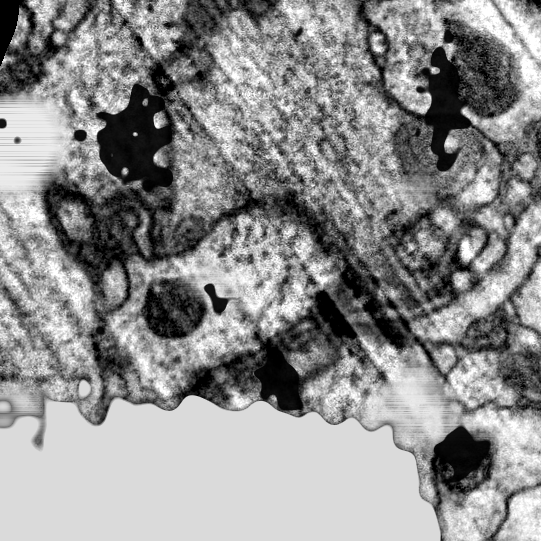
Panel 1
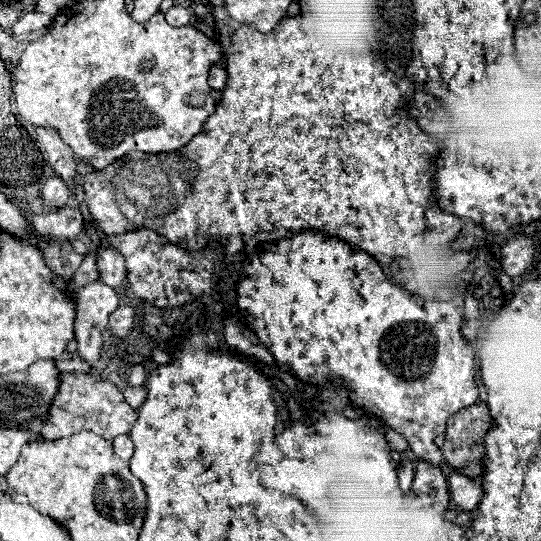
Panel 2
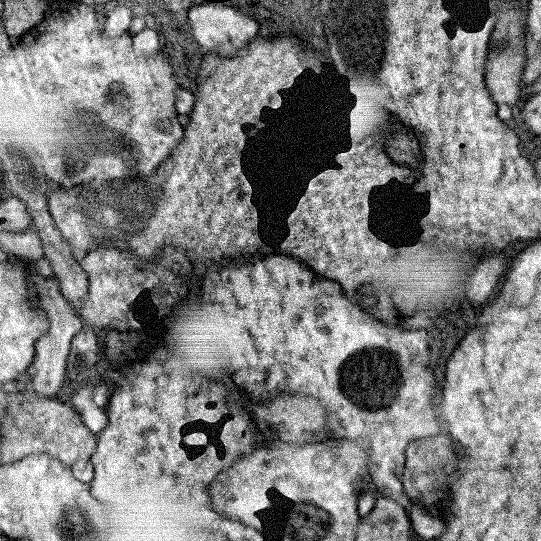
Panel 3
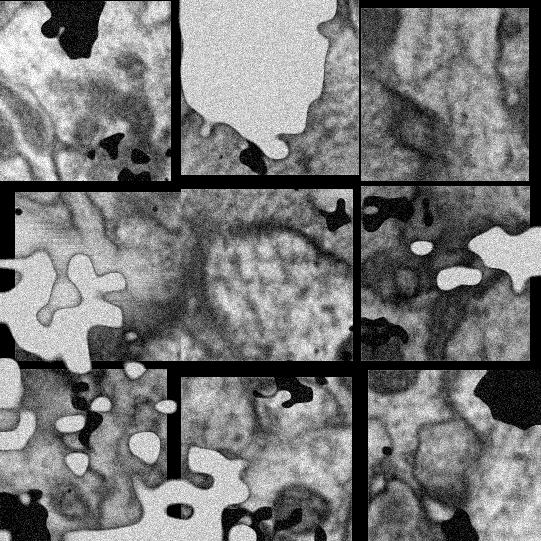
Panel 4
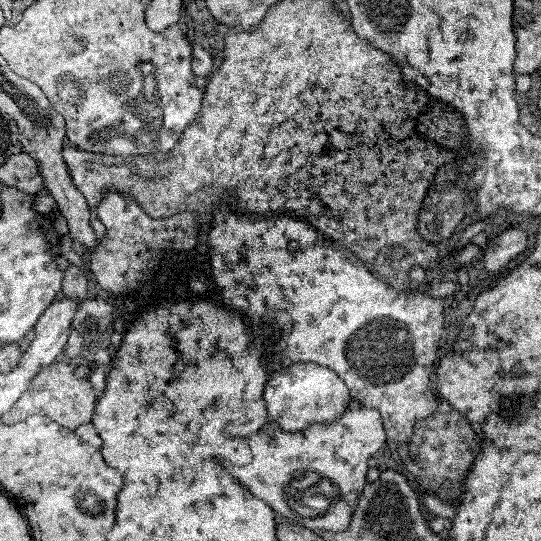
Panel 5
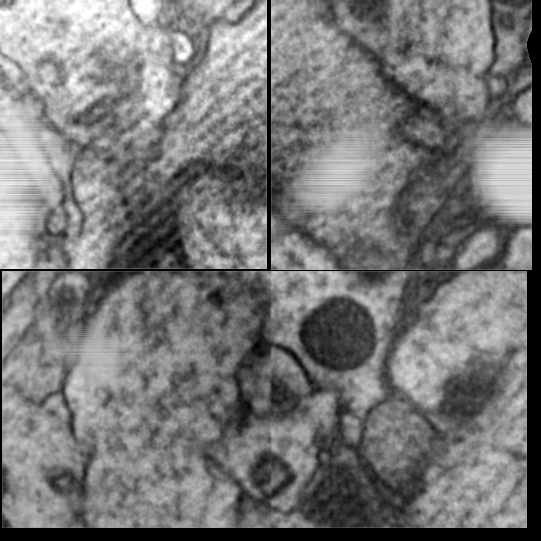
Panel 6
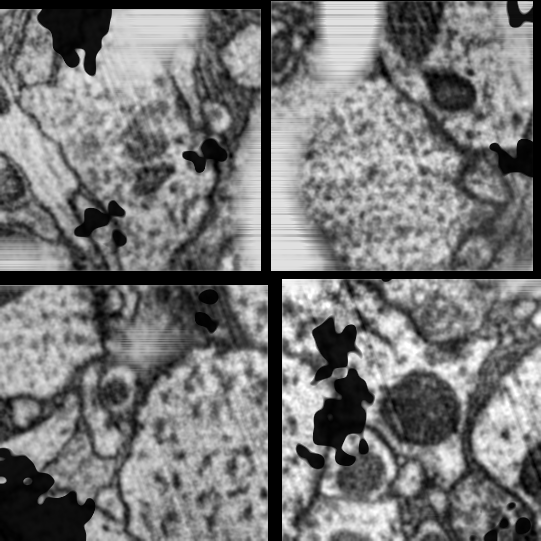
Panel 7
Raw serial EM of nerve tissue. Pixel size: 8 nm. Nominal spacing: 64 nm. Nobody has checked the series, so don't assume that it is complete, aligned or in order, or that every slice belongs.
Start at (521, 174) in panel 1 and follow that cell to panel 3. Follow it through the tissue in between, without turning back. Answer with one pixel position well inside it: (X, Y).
(13, 215)

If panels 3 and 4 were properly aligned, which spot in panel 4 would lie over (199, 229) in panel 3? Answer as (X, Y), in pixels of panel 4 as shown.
(207, 203)

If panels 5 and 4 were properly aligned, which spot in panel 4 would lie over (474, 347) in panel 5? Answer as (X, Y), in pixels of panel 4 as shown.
(463, 352)

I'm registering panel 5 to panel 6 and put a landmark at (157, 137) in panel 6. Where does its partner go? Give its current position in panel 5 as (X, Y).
(178, 151)

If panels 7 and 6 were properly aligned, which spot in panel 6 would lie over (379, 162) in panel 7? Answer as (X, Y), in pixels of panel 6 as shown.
(330, 106)

